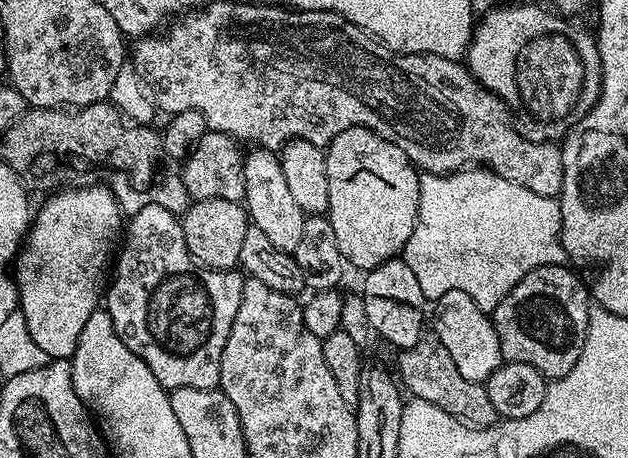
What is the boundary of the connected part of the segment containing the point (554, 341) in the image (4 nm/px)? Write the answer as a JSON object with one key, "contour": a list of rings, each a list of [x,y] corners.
{"contour":[[[547,264],[538,270],[530,270],[530,274],[526,274],[526,278],[518,281],[510,290],[510,294],[506,294],[502,302],[498,302],[495,312],[491,313],[492,324],[496,328],[504,360],[514,364],[534,366],[534,370],[538,370],[549,381],[570,374],[586,342],[589,307],[588,289],[571,267],[564,264]]]}

